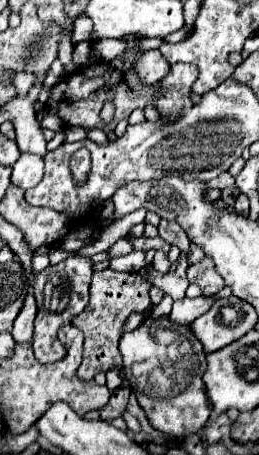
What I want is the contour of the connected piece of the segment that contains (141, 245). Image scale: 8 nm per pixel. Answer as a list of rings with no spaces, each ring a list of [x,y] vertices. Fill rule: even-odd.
[[[157,236],[157,238],[131,238],[131,244],[133,244],[135,250],[143,250],[143,252],[147,252],[147,250],[165,250],[165,252],[169,252],[169,248],[171,248],[161,236]]]

